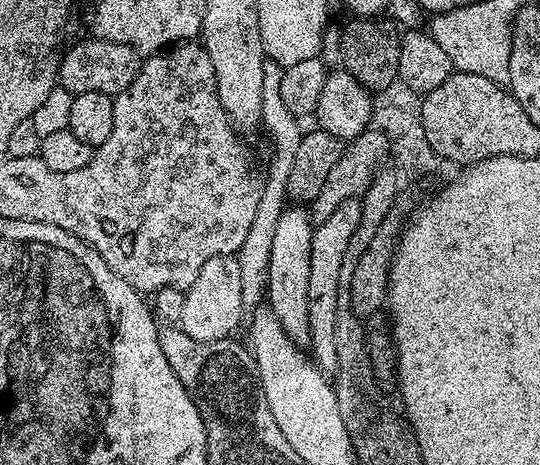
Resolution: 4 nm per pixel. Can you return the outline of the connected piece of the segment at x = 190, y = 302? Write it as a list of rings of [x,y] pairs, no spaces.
[[[225,253],[208,259],[196,275],[196,279],[187,285],[182,298],[182,309],[176,314],[177,324],[188,335],[188,339],[197,341],[225,341],[238,329],[242,321],[242,284],[240,283],[240,263],[237,256]]]

